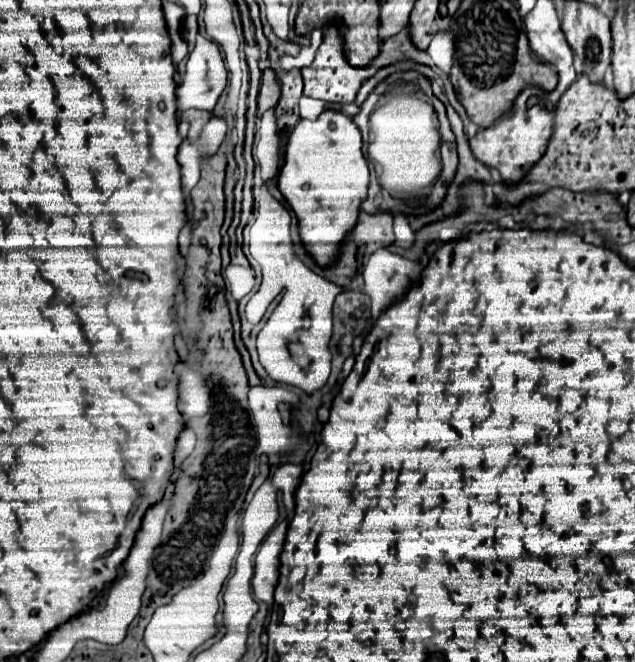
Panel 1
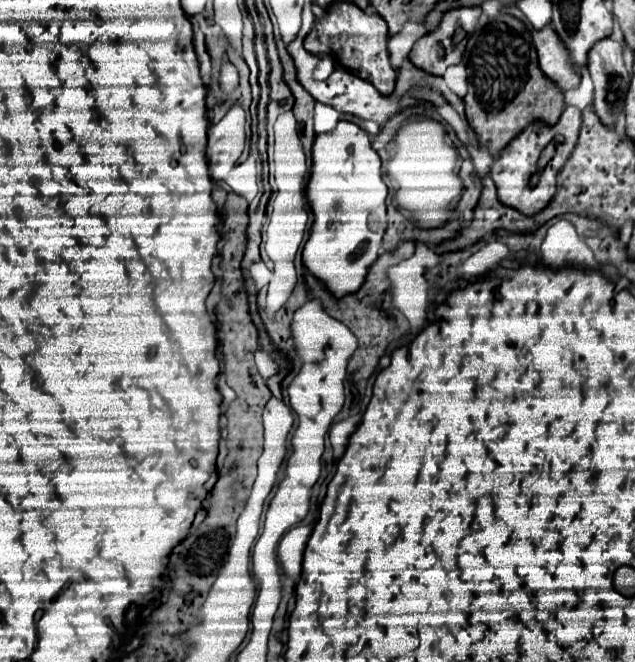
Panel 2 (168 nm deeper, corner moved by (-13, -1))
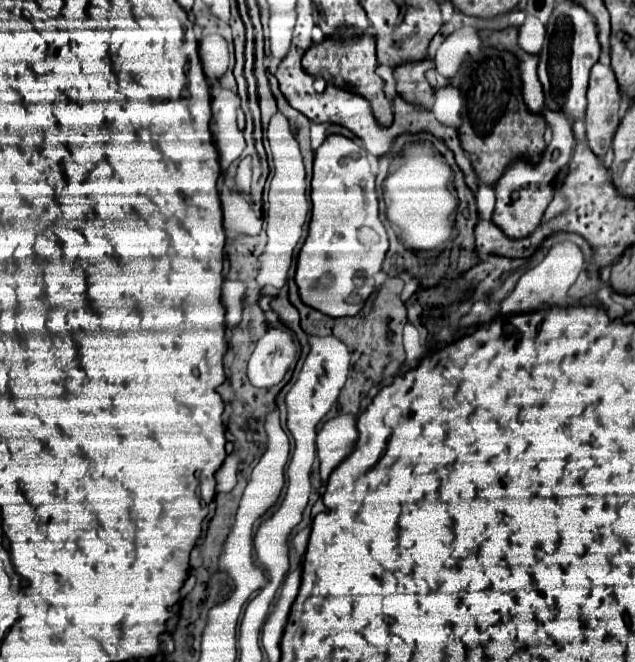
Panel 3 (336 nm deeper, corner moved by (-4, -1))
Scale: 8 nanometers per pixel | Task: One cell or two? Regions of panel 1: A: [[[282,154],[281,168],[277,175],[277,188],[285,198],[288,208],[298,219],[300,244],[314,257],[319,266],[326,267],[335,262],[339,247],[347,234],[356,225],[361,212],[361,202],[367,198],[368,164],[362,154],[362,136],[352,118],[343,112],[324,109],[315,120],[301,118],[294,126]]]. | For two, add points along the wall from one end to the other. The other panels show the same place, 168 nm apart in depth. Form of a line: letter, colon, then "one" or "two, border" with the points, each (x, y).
A: one

